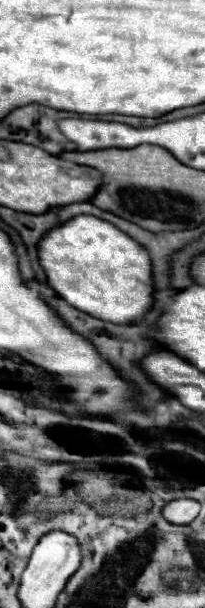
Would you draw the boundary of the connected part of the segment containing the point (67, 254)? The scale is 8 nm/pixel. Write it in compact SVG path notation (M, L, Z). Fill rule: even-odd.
M78 215L52 227L38 243L40 267L50 287L72 307L112 323L130 323L152 303L150 257L134 239L92 215Z

